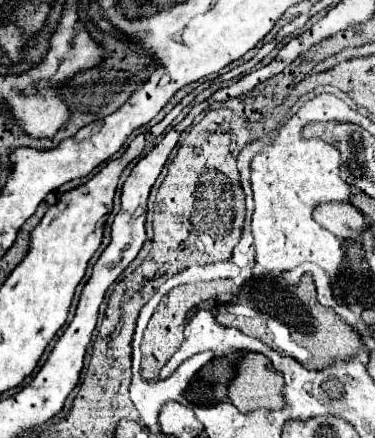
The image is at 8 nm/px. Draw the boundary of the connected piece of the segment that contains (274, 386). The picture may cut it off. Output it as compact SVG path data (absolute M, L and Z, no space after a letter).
M246 352L236 376L228 386L228 396L240 412L252 408L282 408L284 376L260 352Z

